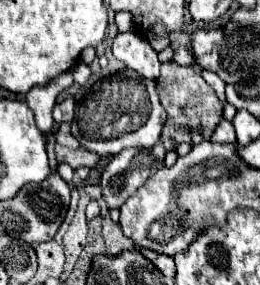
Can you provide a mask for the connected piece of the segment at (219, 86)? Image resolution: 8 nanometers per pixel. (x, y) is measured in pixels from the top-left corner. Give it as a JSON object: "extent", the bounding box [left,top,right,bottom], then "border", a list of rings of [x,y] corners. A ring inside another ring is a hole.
{"extent":[201,70,225,102],"border":[[[202,70],[201,76],[203,76],[203,78],[205,78],[205,80],[211,84],[211,86],[213,86],[213,90],[217,92],[217,96],[219,96],[219,98],[225,102],[225,82],[223,82],[223,80],[221,80],[221,78],[219,78],[215,72],[208,70]]]}

